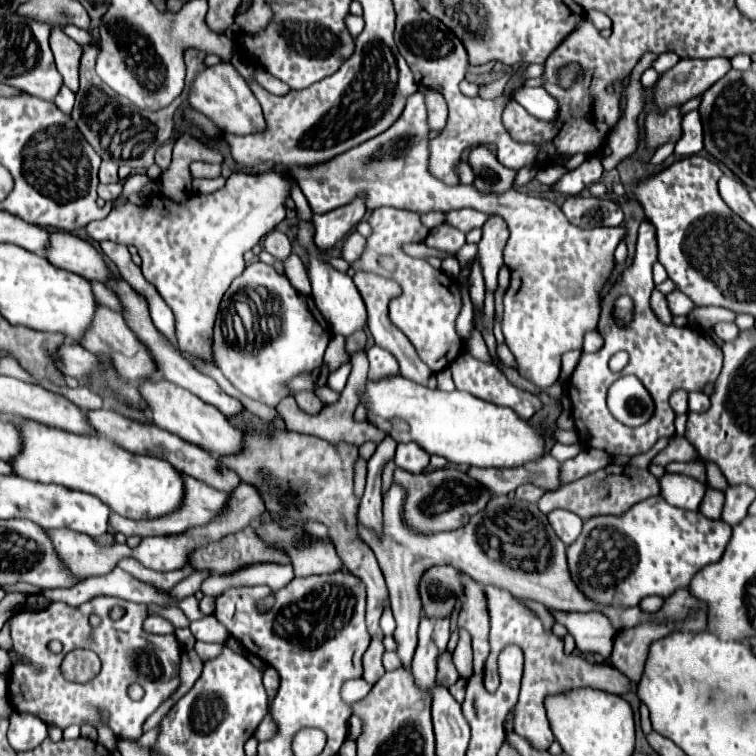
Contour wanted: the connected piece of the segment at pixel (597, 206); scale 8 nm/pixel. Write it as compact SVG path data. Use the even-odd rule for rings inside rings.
M571 196L563 204L563 214L573 226L595 228L595 226L621 226L623 210L617 202L595 196Z

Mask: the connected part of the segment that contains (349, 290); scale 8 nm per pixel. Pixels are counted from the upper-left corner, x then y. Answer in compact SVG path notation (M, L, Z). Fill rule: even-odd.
M299 220L299 226L297 226L297 242L303 248L305 258L307 258L307 276L309 276L311 286L313 286L313 294L311 296L313 296L317 308L321 310L321 314L325 316L325 320L329 322L333 334L349 336L349 334L361 330L365 326L365 322L367 322L365 302L363 302L359 290L355 288L351 276L345 274L345 272L335 270L327 260L321 258L321 254L317 252L317 246L313 242L313 236L315 236L313 222L311 220Z

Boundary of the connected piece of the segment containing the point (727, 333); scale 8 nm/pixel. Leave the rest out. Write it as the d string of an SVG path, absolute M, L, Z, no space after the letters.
M719 322L713 326L713 332L717 338L721 338L723 342L731 342L737 338L739 334L739 328L733 324L733 322Z

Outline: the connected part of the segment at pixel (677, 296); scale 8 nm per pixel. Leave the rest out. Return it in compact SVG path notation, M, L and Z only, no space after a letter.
M681 292L667 294L667 300L669 300L671 314L683 314L683 316L687 316L695 308L693 302L689 298L685 298L685 294L681 294Z

